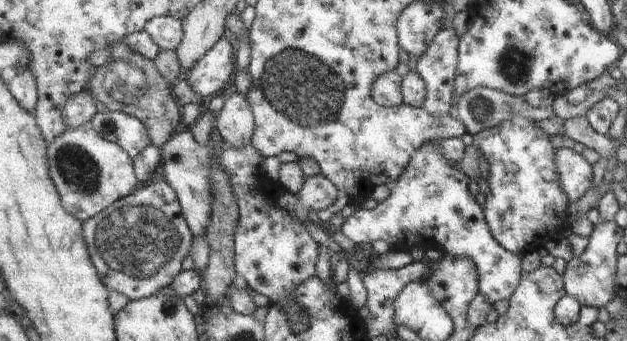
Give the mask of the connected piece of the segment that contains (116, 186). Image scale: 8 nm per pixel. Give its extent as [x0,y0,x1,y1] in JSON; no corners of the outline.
[48,126,138,223]

